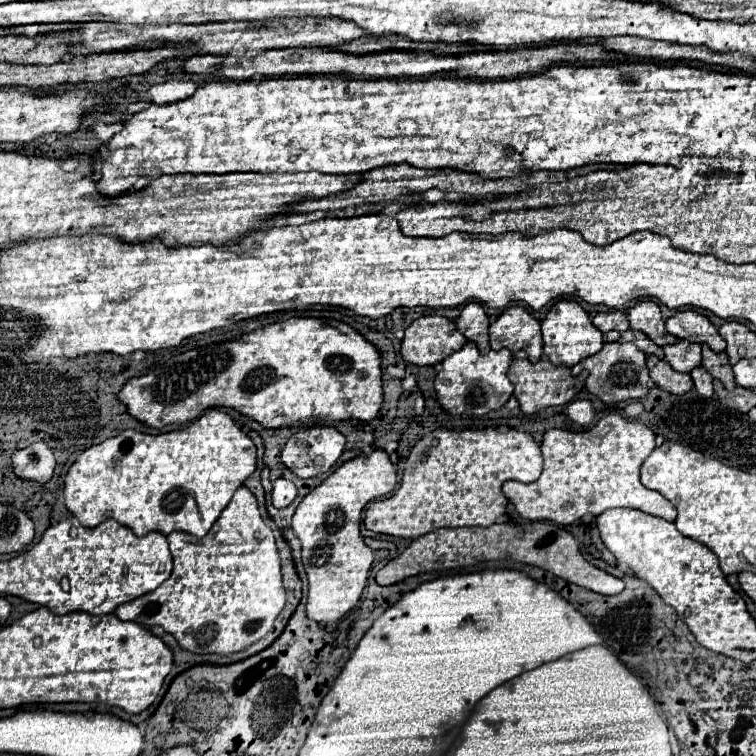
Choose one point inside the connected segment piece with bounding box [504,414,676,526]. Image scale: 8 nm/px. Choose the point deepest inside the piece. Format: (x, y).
(587, 472)

